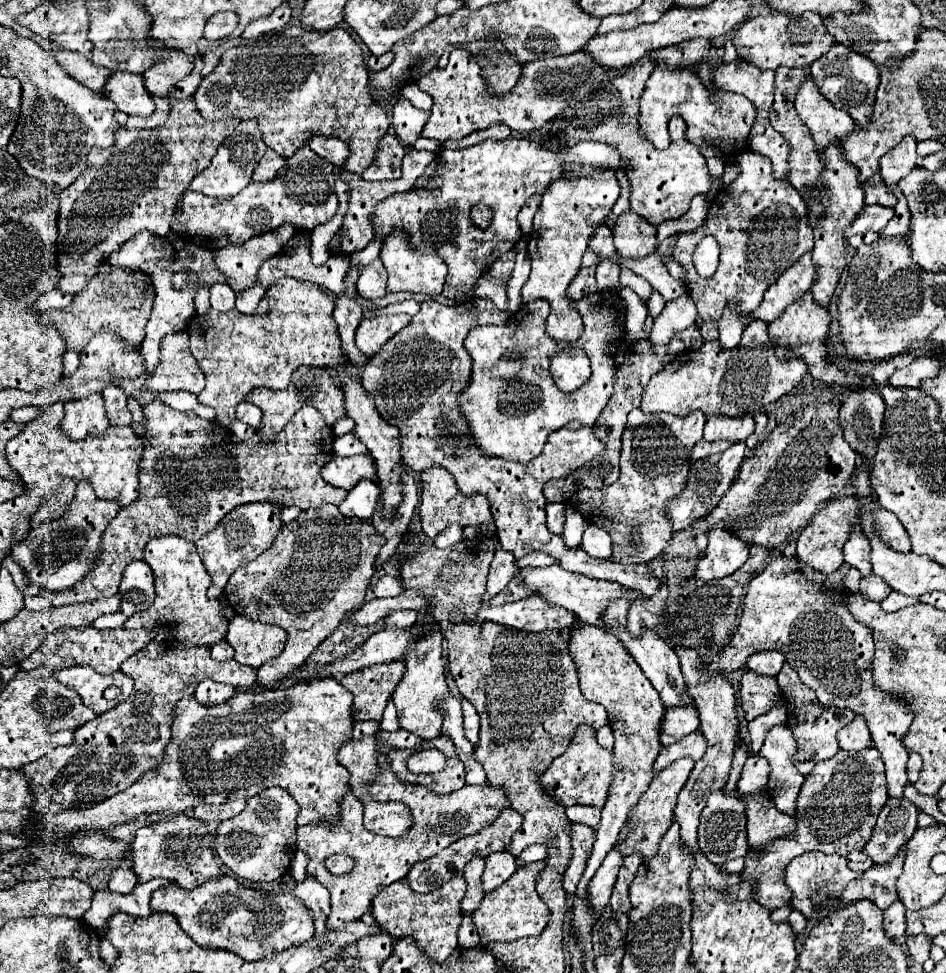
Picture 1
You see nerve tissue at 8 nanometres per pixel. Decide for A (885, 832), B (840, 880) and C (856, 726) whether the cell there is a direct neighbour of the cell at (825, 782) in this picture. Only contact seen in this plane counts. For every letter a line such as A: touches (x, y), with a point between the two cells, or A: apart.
A: touches (875, 823)
B: touches (798, 856)
C: touches (855, 750)

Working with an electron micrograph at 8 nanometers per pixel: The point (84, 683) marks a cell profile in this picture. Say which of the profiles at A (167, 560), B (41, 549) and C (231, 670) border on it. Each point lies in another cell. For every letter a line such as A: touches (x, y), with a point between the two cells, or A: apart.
A: touches (87, 666)
B: apart
C: touches (127, 695)

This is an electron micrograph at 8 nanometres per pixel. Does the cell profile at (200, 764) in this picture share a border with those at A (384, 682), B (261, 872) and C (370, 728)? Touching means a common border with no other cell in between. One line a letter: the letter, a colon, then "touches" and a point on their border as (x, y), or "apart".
A: touches (352, 698)
B: touches (287, 792)
C: touches (352, 730)

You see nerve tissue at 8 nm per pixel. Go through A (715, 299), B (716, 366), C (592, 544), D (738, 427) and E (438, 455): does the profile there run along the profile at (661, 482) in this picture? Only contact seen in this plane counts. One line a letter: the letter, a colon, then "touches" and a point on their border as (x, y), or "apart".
A: apart
B: touches (673, 414)
C: touches (607, 534)
D: touches (704, 426)
E: touches (629, 563)

